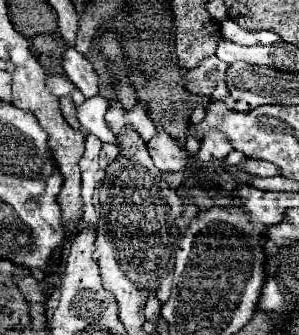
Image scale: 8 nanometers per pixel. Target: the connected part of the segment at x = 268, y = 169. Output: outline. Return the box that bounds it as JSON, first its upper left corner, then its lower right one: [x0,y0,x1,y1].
[237,159,279,177]

